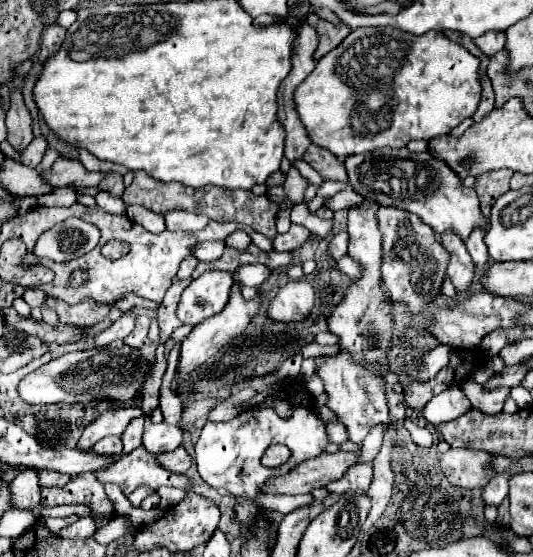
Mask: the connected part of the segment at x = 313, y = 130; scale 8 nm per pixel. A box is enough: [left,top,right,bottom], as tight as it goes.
[295,26,481,158]

